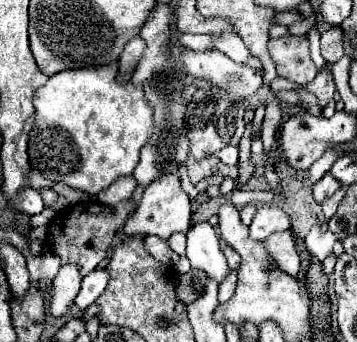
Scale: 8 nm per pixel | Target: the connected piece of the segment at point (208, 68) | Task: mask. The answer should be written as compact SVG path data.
M183 49L179 53L179 61L183 61L183 69L187 75L211 81L213 85L225 89L233 101L251 97L263 81L261 69L235 63L225 53L215 49L203 53Z

